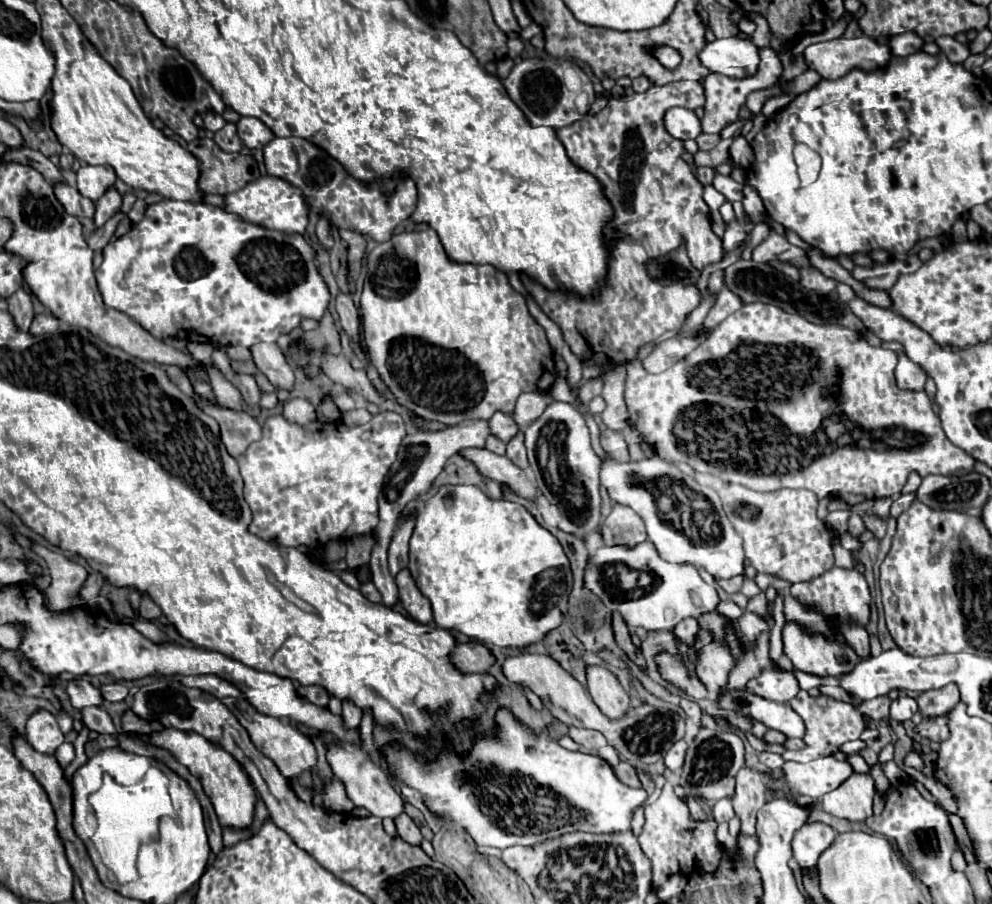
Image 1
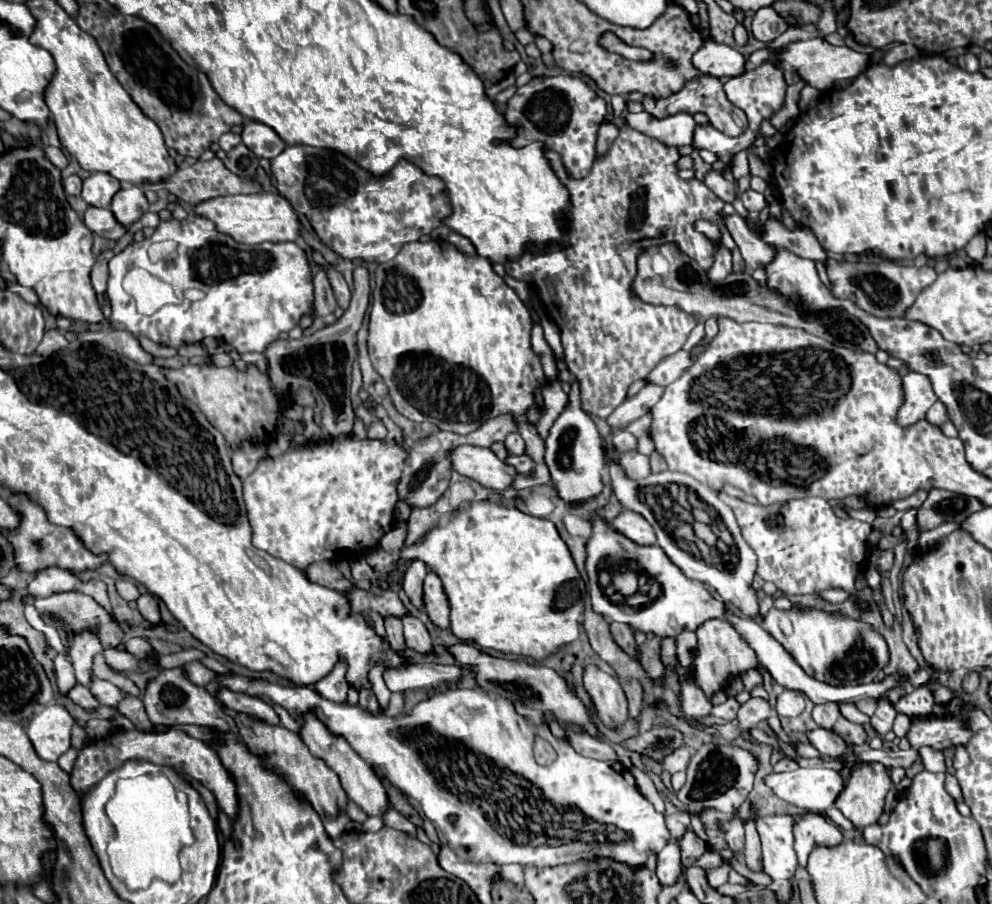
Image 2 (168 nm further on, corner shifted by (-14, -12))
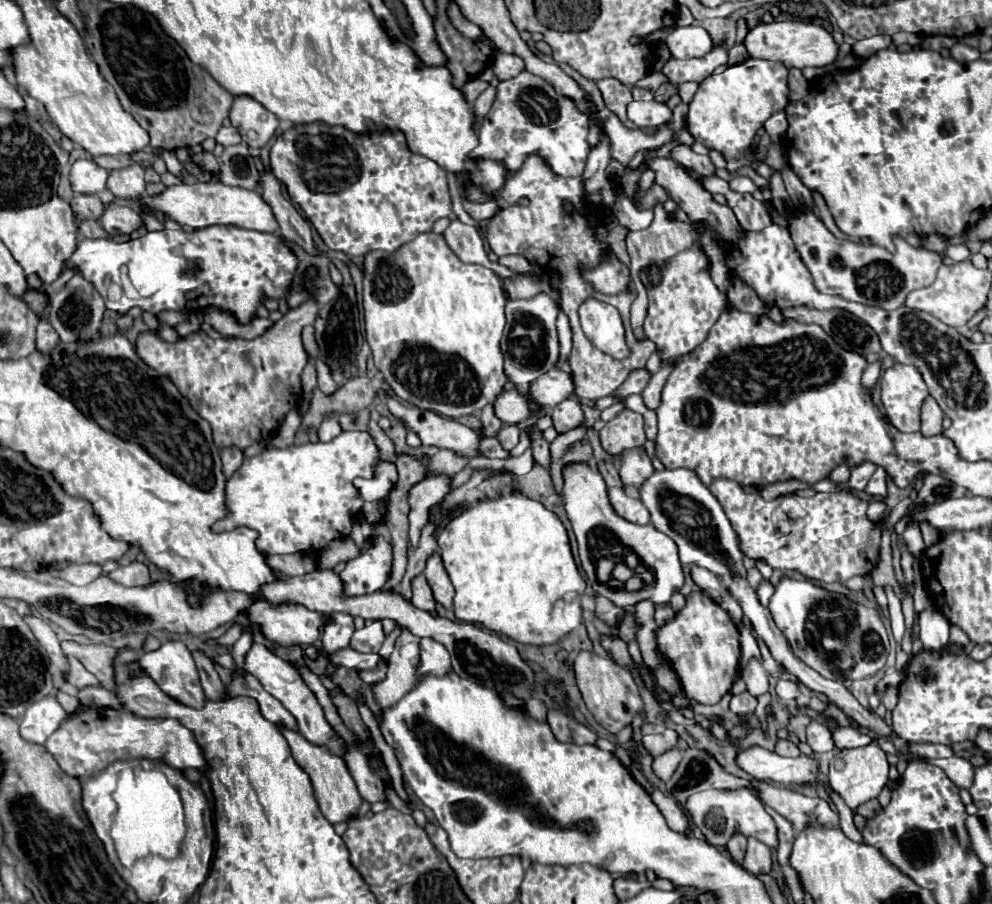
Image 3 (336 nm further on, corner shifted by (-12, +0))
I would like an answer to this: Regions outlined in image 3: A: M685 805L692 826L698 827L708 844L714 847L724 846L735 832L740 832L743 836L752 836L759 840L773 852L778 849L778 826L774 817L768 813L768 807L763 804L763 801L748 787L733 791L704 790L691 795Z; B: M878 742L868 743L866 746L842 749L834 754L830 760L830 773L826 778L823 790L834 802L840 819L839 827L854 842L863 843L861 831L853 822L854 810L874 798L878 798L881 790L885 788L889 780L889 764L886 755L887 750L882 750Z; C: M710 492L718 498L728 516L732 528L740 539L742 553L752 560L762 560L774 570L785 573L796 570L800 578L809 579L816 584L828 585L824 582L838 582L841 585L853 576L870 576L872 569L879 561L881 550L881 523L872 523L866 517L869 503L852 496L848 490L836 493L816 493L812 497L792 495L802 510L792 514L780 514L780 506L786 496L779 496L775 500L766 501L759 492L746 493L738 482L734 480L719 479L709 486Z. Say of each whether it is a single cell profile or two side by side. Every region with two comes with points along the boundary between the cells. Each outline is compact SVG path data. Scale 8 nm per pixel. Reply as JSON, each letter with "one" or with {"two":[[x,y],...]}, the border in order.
{"A":"one","B":{"two":[[827,783],[839,796],[853,811]]},"C":"one"}

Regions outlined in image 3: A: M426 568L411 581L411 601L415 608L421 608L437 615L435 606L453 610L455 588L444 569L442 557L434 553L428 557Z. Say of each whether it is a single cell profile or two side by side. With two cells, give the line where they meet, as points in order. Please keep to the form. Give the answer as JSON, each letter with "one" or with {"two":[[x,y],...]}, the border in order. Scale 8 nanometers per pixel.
{"A":{"two":[[422,573],[430,589],[437,604]]}}

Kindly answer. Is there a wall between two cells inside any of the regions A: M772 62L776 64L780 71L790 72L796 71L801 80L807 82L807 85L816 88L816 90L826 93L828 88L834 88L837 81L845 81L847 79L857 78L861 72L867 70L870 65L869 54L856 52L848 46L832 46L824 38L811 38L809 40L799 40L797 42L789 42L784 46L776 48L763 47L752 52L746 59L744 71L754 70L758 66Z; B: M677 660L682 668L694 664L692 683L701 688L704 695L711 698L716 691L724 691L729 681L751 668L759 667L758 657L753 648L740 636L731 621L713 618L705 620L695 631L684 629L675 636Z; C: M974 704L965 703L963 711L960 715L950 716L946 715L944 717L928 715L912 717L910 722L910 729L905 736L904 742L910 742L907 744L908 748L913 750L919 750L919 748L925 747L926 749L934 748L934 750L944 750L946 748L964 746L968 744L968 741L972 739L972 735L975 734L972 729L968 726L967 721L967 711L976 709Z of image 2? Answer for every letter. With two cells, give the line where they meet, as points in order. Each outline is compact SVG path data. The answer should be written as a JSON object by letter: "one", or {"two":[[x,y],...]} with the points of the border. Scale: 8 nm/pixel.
{"A":"one","B":{"two":[[695,631],[696,640],[692,651],[692,663]]},"C":"one"}

